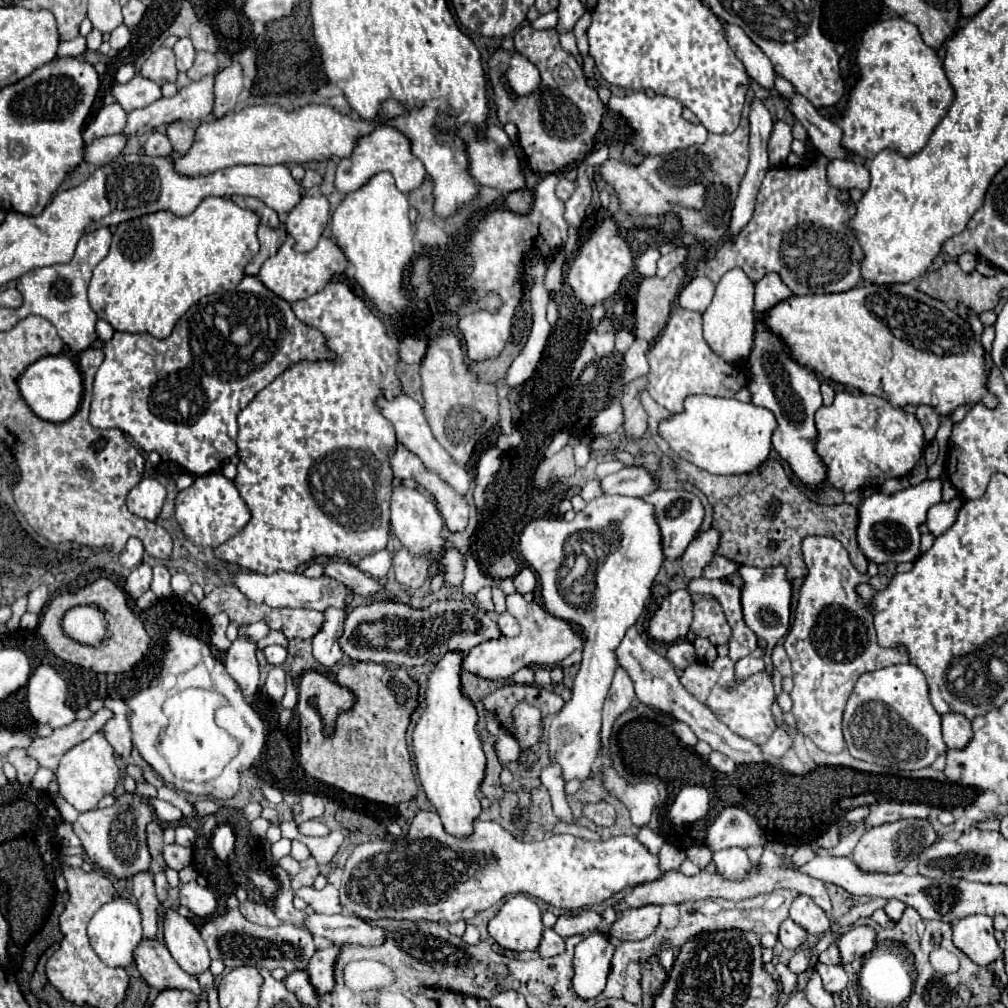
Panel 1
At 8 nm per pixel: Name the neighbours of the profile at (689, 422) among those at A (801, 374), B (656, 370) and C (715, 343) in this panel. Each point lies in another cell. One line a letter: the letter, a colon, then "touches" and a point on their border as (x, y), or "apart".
A: touches (773, 415)
B: touches (699, 394)
C: apart

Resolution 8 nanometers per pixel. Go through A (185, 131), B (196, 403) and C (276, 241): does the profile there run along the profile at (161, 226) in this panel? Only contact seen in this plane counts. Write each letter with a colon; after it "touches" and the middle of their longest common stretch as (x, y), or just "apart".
A: apart
B: touches (180, 317)
C: touches (257, 252)

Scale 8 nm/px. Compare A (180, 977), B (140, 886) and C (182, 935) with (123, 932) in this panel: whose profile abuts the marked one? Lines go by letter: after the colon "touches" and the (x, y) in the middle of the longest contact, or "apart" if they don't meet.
A: touches (134, 949)
B: touches (140, 914)
C: apart

